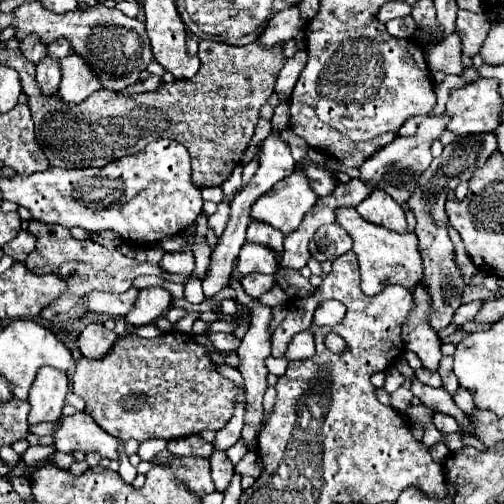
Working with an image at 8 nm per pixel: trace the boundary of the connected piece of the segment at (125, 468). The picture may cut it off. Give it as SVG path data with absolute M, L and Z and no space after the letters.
M124 454L124 458L120 458L120 470L118 470L118 474L120 474L120 478L122 478L126 484L132 484L134 478L138 476L136 468L128 462L128 456L126 456L126 454Z

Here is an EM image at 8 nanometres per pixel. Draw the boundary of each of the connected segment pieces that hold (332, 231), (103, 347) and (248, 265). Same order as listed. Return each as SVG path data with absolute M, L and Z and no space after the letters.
M326 224L326 228L320 228L310 240L310 254L318 262L332 262L348 250L352 250L352 238L340 224Z
M88 324L76 338L82 356L92 360L104 358L114 342L116 342L116 334L112 330L106 330L102 324Z
M244 244L236 260L236 270L240 276L248 276L254 272L274 274L276 268L276 256L272 256L272 252L268 252L268 248L264 248L262 244Z

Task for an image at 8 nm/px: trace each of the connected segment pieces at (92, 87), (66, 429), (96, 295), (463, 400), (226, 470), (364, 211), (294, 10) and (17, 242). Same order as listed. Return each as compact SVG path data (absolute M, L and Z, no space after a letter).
M70 52L66 58L62 58L60 66L62 66L62 82L58 90L64 100L78 104L84 102L92 92L102 88L96 72L76 52Z
M78 412L74 416L60 416L58 426L54 430L56 450L72 454L76 450L90 452L96 450L102 458L118 460L118 440L108 436L86 412Z
M130 288L128 292L122 294L102 294L102 292L92 292L92 296L84 298L84 304L88 304L88 308L96 314L104 314L104 316L126 316L130 312L130 308L134 306L136 298L138 298L138 288Z
M458 388L456 396L452 396L452 398L454 398L456 406L462 408L465 413L472 412L472 408L475 408L474 402L472 402L472 394L468 390L464 390L464 388Z
M214 452L210 456L210 464L212 464L212 480L218 492L224 492L232 480L234 474L234 466L230 464L230 460L226 458L226 452Z
M374 190L366 200L356 206L356 210L364 220L372 224L384 226L394 232L406 232L404 210L384 190Z
M290 6L290 8L286 8L286 10L272 16L272 20L268 22L264 34L260 36L260 42L264 46L286 42L286 40L296 38L302 30L304 30L304 22L300 18L300 8Z
M22 230L22 232L18 232L16 238L12 238L10 242L6 242L2 246L2 250L4 250L4 254L12 256L16 262L24 262L26 256L32 252L34 246L36 246L36 238L30 232Z

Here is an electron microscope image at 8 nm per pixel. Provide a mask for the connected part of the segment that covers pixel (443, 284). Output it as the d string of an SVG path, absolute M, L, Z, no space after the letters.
M476 134L476 136L458 136L452 144L444 146L444 152L440 158L434 158L430 168L420 176L416 182L416 192L408 200L408 208L416 216L416 230L414 234L418 236L418 252L422 256L422 266L424 266L424 276L422 276L422 286L428 290L428 296L432 300L430 308L430 326L438 332L446 328L462 304L462 290L464 290L464 280L458 272L456 266L456 250L448 234L448 216L444 212L444 202L446 202L446 190L454 190L460 182L468 182L470 174L484 166L484 162L498 150L496 134Z

